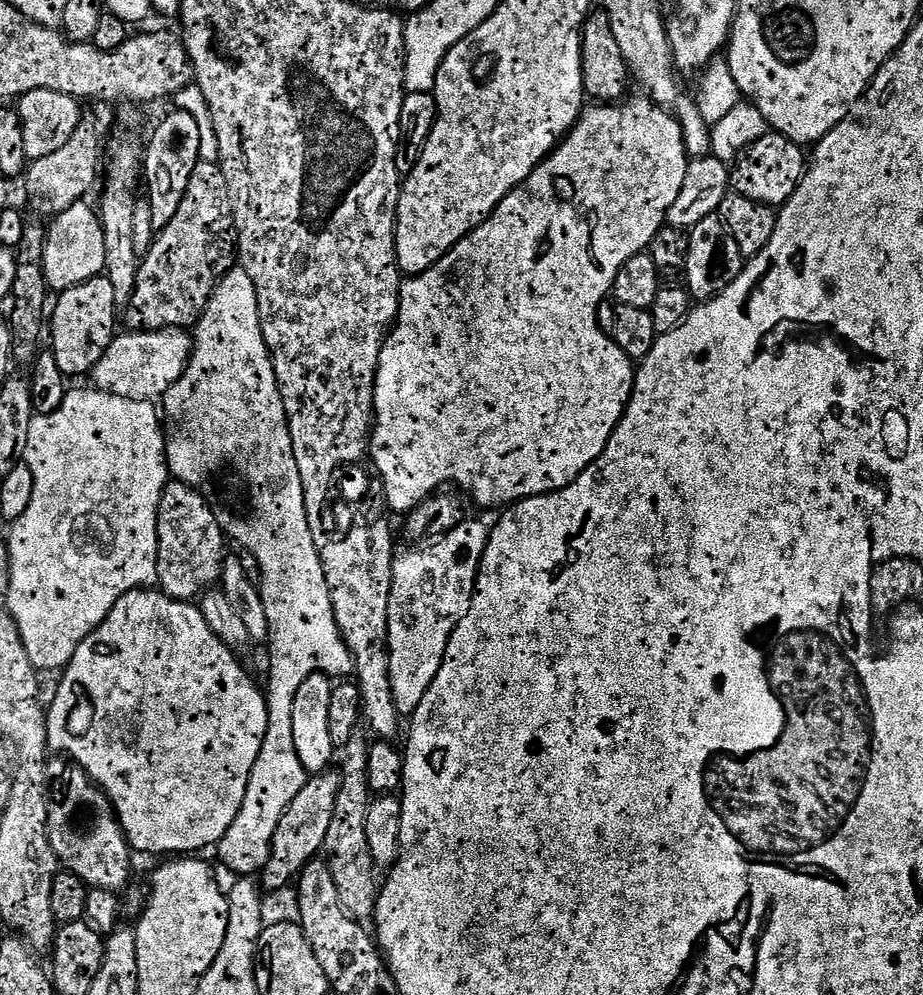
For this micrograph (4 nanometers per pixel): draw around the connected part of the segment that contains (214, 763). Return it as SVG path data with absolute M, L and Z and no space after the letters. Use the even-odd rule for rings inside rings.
M151 587L135 588L118 598L118 602L114 606L114 610L110 610L108 617L102 621L87 636L82 642L82 646L78 646L78 650L74 650L74 658L70 658L68 667L63 669L62 675L59 677L60 685L56 688L56 697L52 700L52 709L47 709L46 715L48 718L48 747L53 753L55 752L69 752L73 756L75 763L83 768L84 772L95 780L100 785L101 790L108 795L108 800L112 804L113 810L116 812L116 817L120 819L120 825L124 831L124 837L128 840L128 847L133 853L139 852L153 852L154 855L160 856L163 852L172 852L168 854L196 854L199 848L208 848L211 846L219 845L220 840L226 834L226 830L230 830L230 826L234 822L234 818L238 818L238 810L242 810L242 802L246 798L246 786L250 782L250 774L254 770L254 762L258 758L258 750L262 750L262 742L266 738L266 726L268 725L268 697L258 685L252 681L252 676L246 669L240 665L240 660L235 651L229 648L220 640L218 634L210 628L203 616L201 609L195 603L186 600L174 600L172 597L167 596L162 590L153 590Z

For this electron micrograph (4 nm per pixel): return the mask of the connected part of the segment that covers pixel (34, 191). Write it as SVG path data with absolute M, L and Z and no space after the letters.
M88 118L81 119L78 130L74 130L70 142L62 146L62 150L46 154L46 158L35 161L34 166L27 169L22 183L32 199L33 210L48 215L48 218L55 218L70 206L81 203L87 197L84 195L95 186L103 160L105 163L106 148L104 152L99 126Z

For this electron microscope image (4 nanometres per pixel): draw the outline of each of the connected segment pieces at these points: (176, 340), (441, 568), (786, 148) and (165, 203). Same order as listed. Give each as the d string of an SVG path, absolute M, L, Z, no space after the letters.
M132 330L118 334L110 342L106 354L98 358L92 367L90 380L93 380L95 391L106 394L118 394L118 398L159 401L182 378L186 366L192 357L193 337L184 330L165 330L150 332Z
M469 518L464 523L457 526L454 530L445 532L443 536L439 537L429 548L416 548L413 552L401 551L399 555L392 561L392 593L390 594L390 610L388 611L388 661L390 662L390 686L394 694L394 702L396 709L399 712L403 708L408 708L412 713L418 710L418 706L422 702L422 698L426 698L426 690L430 690L430 682L434 682L434 678L438 674L438 670L444 661L446 654L446 646L450 642L450 638L454 634L454 630L458 626L458 622L462 622L462 618L466 618L466 614L472 605L472 596L476 593L476 576L480 573L480 563L484 557L484 551L488 545L488 533L490 531L489 525L483 524L477 518Z
M769 134L758 138L754 146L750 146L737 158L731 169L735 195L745 196L754 202L762 202L769 206L783 206L798 190L806 171L805 149L790 138L779 134Z
M179 110L172 113L156 128L156 133L146 144L146 184L149 184L147 199L152 206L152 228L162 230L178 214L178 206L182 206L182 198L186 194L186 186L190 186L190 174L194 174L194 166L202 159L200 147L202 134L198 130L198 122L190 114Z

